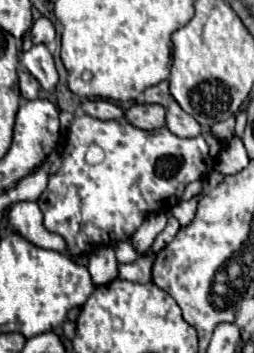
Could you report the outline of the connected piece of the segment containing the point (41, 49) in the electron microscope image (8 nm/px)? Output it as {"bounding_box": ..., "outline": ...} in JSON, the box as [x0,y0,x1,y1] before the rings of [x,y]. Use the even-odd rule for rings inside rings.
{"bounding_box":[20,45,58,91],"outline":[[[32,45],[30,51],[22,53],[20,63],[38,79],[38,83],[42,85],[44,91],[54,89],[54,85],[58,83],[54,59],[52,59],[50,51],[46,49],[46,45]]]}

